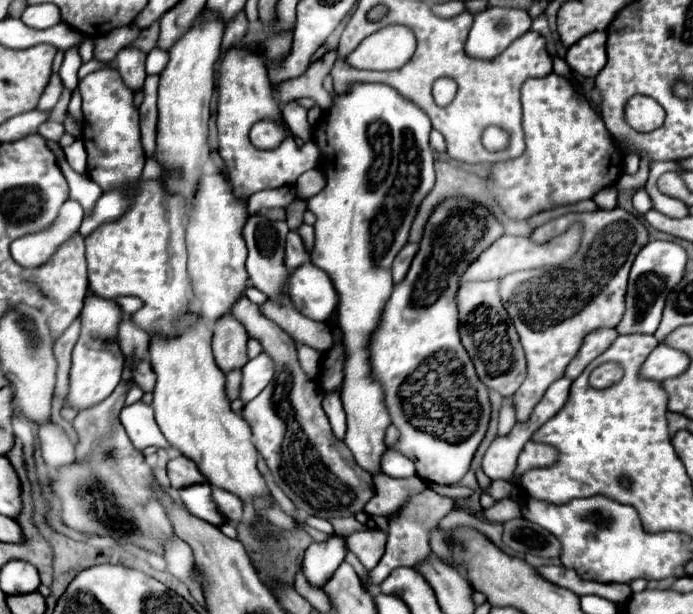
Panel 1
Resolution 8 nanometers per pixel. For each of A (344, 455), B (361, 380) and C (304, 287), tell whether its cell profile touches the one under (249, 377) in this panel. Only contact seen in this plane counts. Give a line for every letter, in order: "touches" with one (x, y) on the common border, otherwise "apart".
A: touches (271, 377)
B: apart
C: apart

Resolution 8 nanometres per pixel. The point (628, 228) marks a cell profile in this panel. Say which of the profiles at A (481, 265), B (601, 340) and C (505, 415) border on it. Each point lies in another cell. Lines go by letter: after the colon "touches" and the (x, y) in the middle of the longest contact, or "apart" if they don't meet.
A: touches (562, 234)
B: touches (582, 342)
C: touches (515, 409)

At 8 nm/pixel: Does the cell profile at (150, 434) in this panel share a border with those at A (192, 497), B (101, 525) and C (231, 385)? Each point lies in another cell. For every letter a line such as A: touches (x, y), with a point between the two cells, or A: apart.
A: apart
B: touches (122, 424)
C: apart

